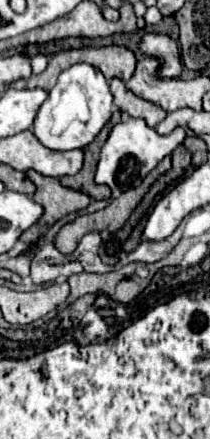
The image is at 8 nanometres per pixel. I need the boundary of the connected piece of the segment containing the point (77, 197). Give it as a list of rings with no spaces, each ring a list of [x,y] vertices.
[[[29,171],[27,177],[37,185],[33,201],[41,203],[41,207],[45,209],[45,213],[41,217],[41,223],[45,227],[51,227],[67,213],[77,213],[77,211],[85,209],[91,201],[89,195],[63,187],[59,183],[59,179],[55,179],[55,177],[45,177],[45,175],[39,175],[37,171]]]

